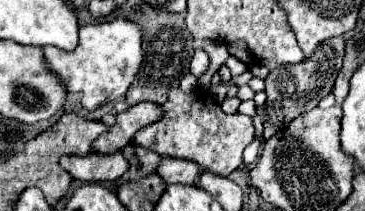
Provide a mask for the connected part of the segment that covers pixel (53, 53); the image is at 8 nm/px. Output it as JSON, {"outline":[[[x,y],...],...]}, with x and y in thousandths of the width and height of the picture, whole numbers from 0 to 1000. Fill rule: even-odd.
{"outline":[[[345,85],[241,114],[219,133],[219,209],[208,237],[181,246],[148,218],[126,218],[121,256],[132,313],[159,351],[186,436],[219,455],[219,493],[230,502],[230,521],[263,521],[290,483],[318,483],[323,464],[334,464],[356,398],[373,379],[395,275],[389,123]]]}

